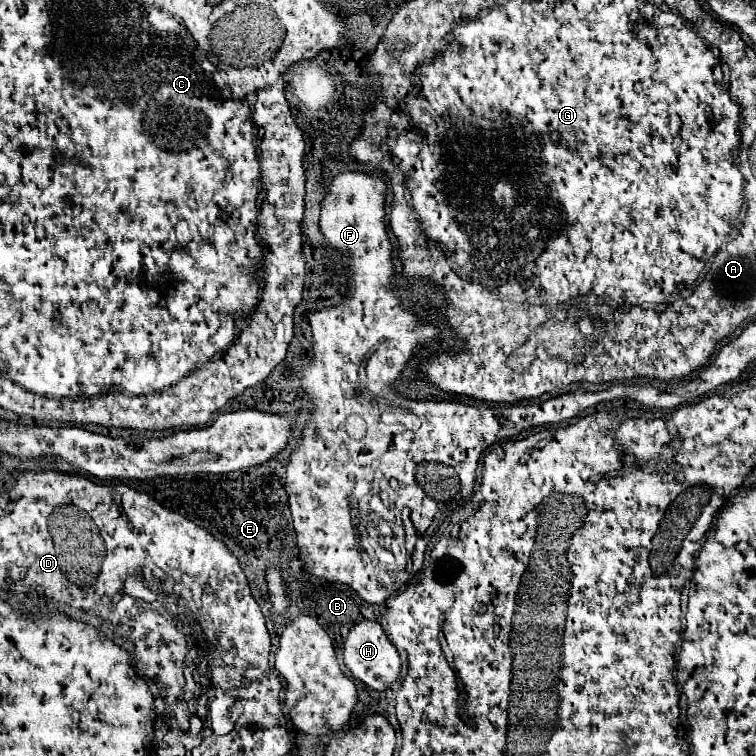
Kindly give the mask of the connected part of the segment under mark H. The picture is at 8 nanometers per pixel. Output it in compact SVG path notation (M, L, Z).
M377 622L355 624L343 644L343 660L351 672L401 672L397 648Z

